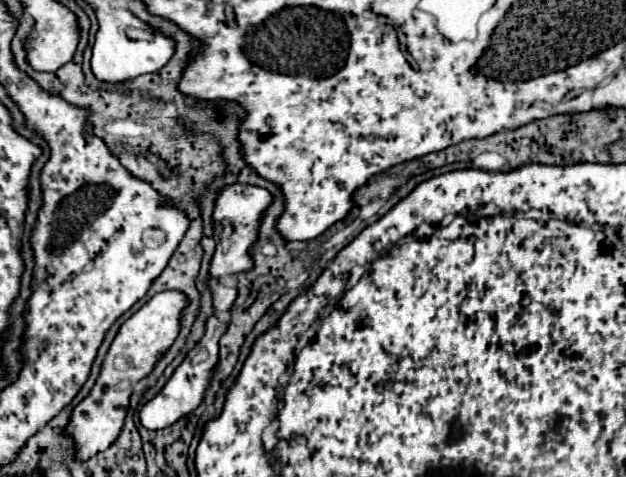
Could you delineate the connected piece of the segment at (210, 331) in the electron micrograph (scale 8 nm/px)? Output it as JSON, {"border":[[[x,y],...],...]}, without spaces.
{"border":[[[208,321],[206,323],[206,333],[202,337],[202,341],[188,353],[188,357],[184,359],[184,363],[174,371],[174,375],[168,379],[168,383],[164,385],[164,389],[152,399],[148,401],[142,411],[140,411],[140,423],[146,427],[146,429],[164,429],[164,427],[170,427],[174,425],[178,419],[186,417],[188,413],[192,413],[202,401],[204,401],[204,393],[206,389],[210,387],[210,381],[212,381],[212,375],[214,375],[214,369],[218,365],[218,353],[220,353],[220,347],[218,347],[218,337],[216,335],[224,335],[228,329],[228,321]]]}

